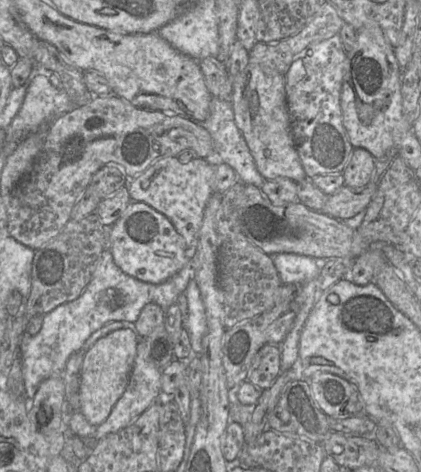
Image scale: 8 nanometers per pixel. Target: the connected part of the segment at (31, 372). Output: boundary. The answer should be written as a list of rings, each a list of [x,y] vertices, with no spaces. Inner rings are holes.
[[[110,248],[105,249],[90,283],[80,297],[45,314],[42,328],[37,334],[24,333],[20,343],[20,358],[27,398],[32,401],[43,380],[49,377],[61,377],[68,359],[82,350],[86,340],[95,331],[114,321],[135,324],[147,304],[156,303],[166,310],[177,303],[179,296],[185,291],[188,299],[186,329],[190,334],[193,351],[200,354],[207,321],[205,306],[194,278],[195,270],[190,258],[186,265],[167,281],[160,284],[143,282],[124,273],[114,262]]]

